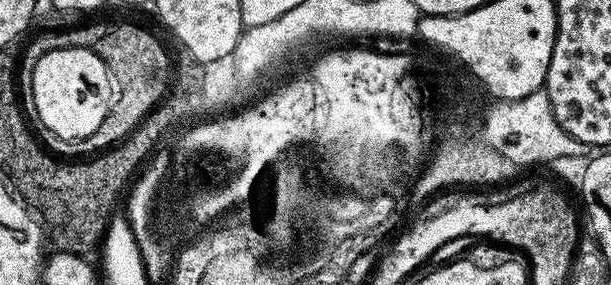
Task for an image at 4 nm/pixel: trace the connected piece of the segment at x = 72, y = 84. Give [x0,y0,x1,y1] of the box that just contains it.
[30,47,114,141]

